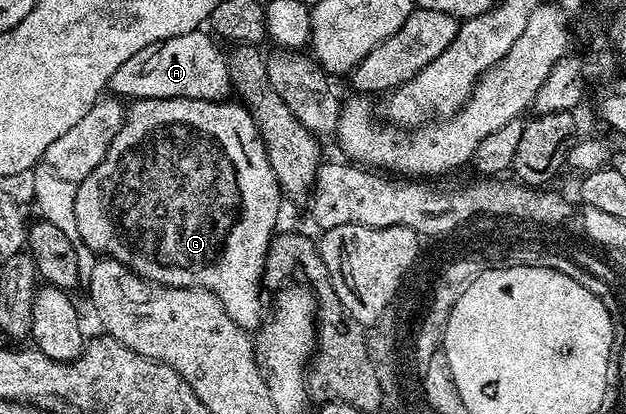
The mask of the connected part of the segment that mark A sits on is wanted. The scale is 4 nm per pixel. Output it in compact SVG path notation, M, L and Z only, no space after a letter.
M204 29L182 33L182 37L170 37L166 41L150 45L134 53L134 57L130 57L130 61L126 61L126 65L122 65L118 73L114 73L110 84L111 94L128 101L174 97L227 100L232 91L232 78L228 72L225 52L223 50L220 52L219 45L221 46Z

